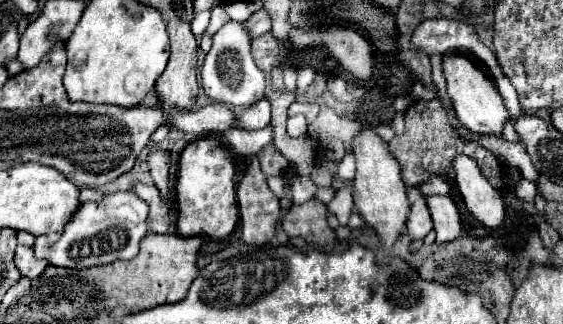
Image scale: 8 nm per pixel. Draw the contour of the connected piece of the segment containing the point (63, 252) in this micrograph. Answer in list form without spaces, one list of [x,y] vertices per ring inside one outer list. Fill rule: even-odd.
[[[133,191],[111,193],[111,195],[105,195],[101,201],[81,203],[81,207],[77,209],[77,217],[69,221],[61,239],[57,243],[47,243],[47,237],[39,235],[33,245],[33,251],[37,259],[49,259],[49,263],[57,267],[87,267],[87,265],[93,265],[93,261],[103,263],[103,265],[113,263],[117,259],[129,261],[139,253],[139,243],[149,233],[147,221],[149,221],[149,205],[141,201],[137,193]],[[89,217],[93,217],[93,235],[89,235]],[[75,243],[89,245],[89,255],[81,263],[71,257],[71,247]]]

